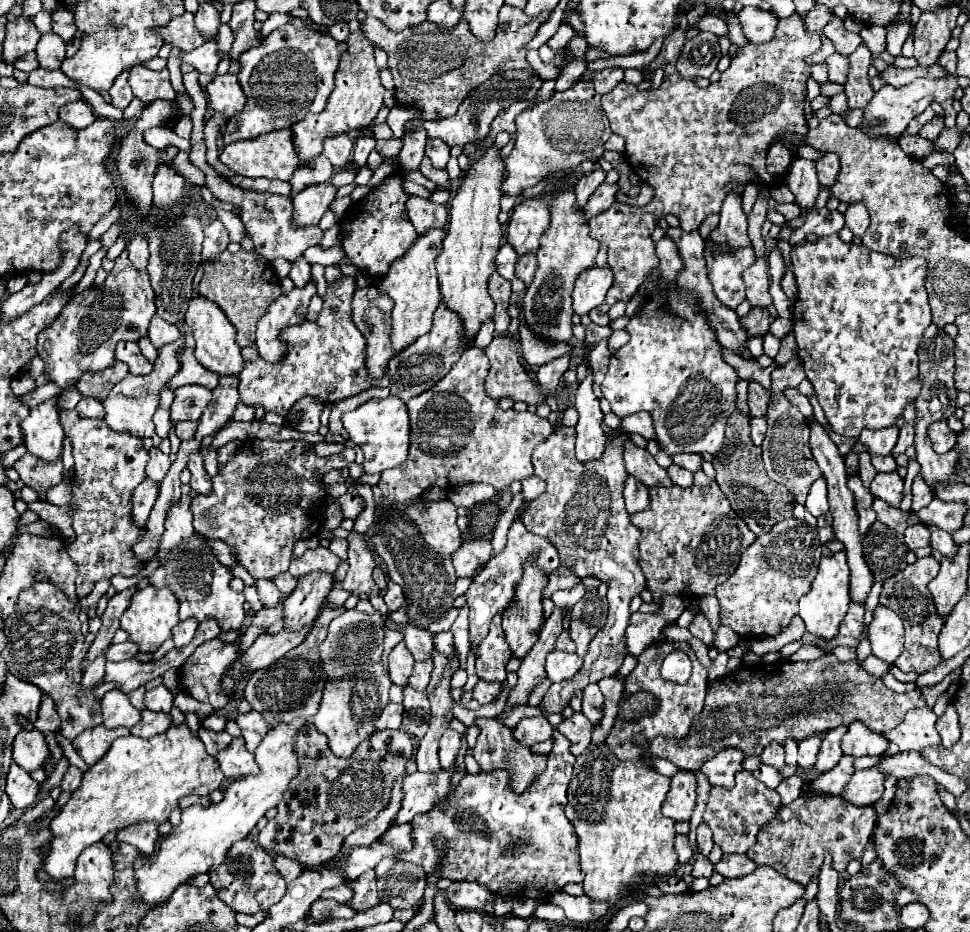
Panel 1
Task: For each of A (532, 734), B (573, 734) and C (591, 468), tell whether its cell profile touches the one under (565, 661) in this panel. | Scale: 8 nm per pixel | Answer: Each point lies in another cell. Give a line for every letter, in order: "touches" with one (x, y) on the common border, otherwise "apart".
A: apart
B: apart
C: touches (573, 675)

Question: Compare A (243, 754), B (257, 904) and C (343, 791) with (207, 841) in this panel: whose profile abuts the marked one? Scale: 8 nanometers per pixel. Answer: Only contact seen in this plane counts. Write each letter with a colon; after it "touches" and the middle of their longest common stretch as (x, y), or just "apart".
A: touches (249, 773)
B: touches (227, 853)
C: touches (297, 763)

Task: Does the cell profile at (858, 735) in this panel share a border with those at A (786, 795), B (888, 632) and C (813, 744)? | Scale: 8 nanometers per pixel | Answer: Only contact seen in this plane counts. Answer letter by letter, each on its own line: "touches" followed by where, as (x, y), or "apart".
A: apart
B: apart
C: apart

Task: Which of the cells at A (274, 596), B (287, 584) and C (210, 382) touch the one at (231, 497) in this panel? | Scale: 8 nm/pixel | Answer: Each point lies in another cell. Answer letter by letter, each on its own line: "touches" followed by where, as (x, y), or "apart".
A: touches (265, 578)
B: touches (278, 574)
C: apart

